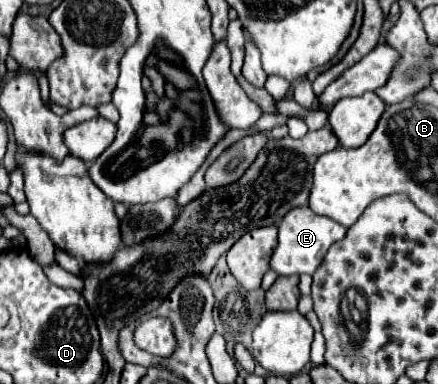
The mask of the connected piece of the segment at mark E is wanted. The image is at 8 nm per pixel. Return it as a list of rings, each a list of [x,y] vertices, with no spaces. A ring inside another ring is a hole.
[[[300,206],[292,208],[288,216],[280,222],[280,232],[278,232],[278,246],[272,254],[270,268],[278,272],[280,276],[292,276],[292,274],[314,274],[314,270],[320,266],[320,260],[326,256],[328,248],[338,242],[340,238],[346,236],[346,228],[332,218],[320,216],[310,210],[310,206]]]

